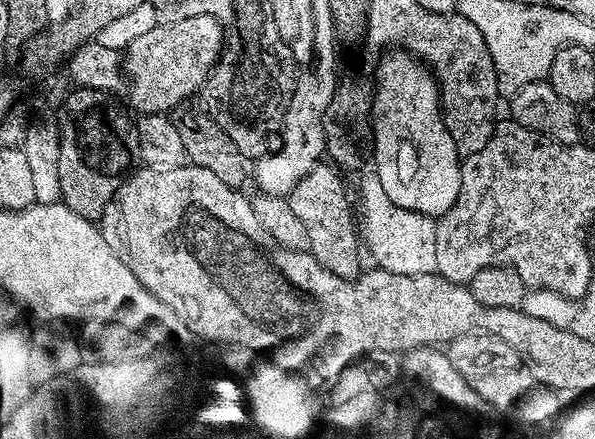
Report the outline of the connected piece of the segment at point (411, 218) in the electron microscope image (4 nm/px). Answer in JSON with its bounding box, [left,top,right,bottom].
[360,170,437,276]

